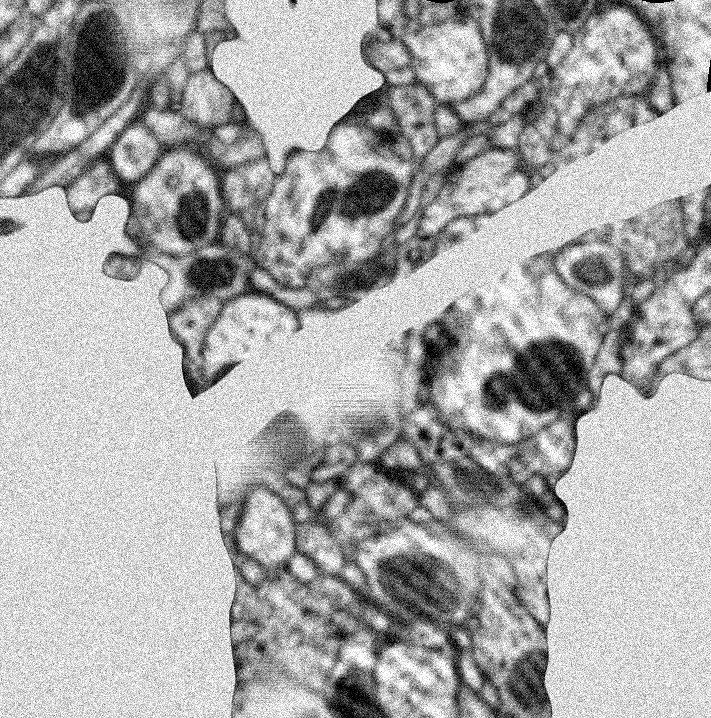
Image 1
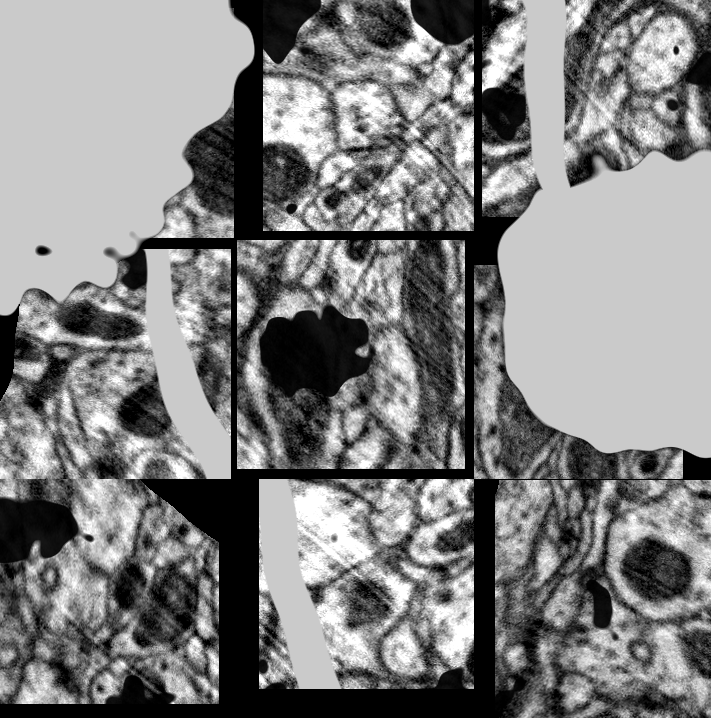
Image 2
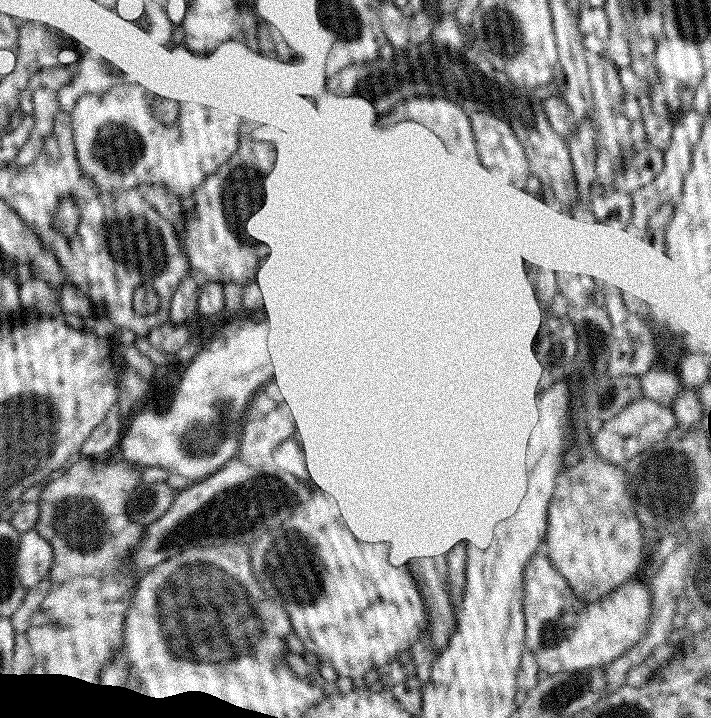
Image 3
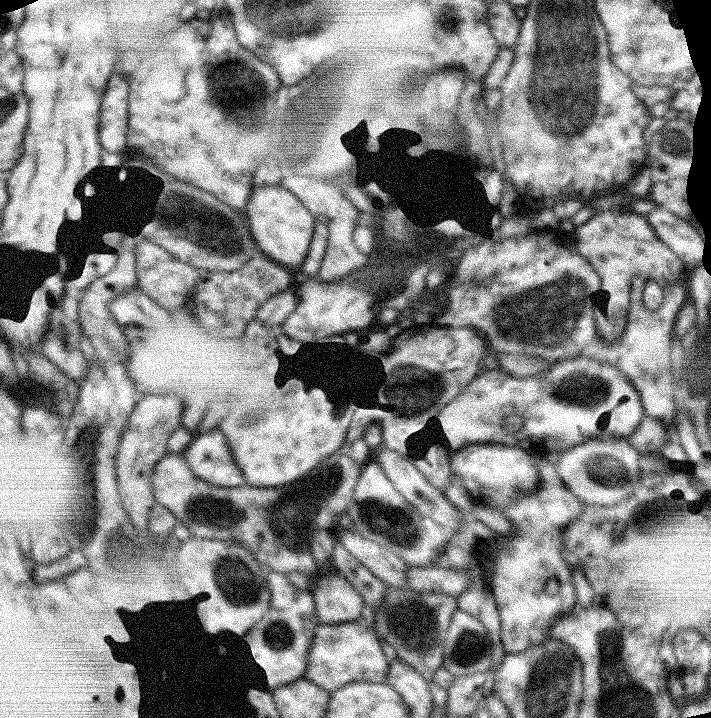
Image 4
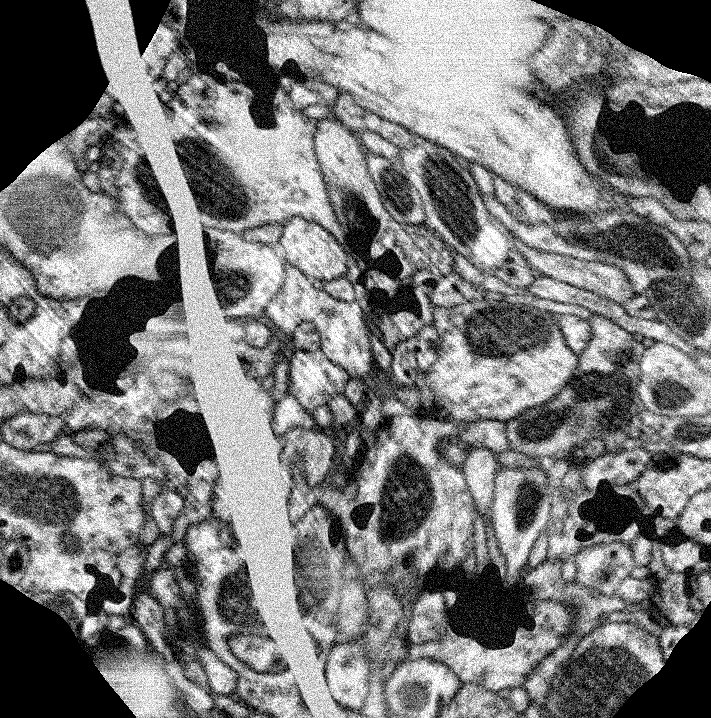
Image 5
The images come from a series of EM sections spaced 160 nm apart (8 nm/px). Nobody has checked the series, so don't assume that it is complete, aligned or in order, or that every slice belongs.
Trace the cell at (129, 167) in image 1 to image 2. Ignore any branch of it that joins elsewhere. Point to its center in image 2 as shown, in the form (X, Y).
(173, 230)

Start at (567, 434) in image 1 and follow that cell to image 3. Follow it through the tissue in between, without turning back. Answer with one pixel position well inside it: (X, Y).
(119, 243)

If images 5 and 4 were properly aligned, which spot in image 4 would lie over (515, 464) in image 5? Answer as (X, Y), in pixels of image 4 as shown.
(358, 486)

